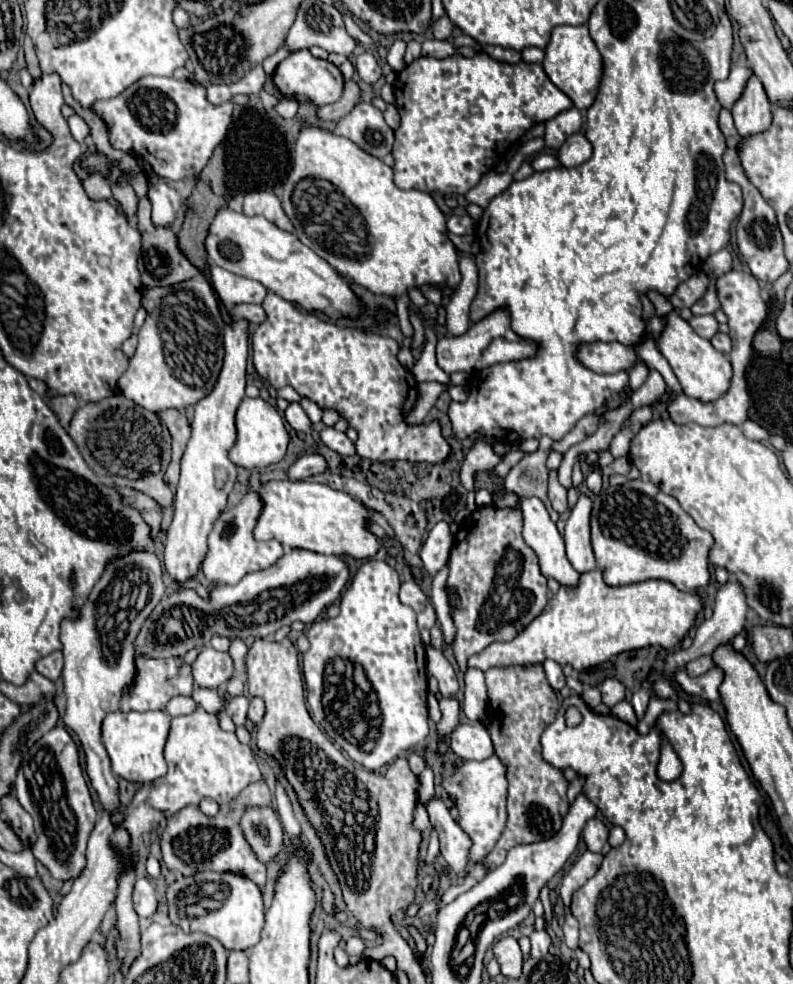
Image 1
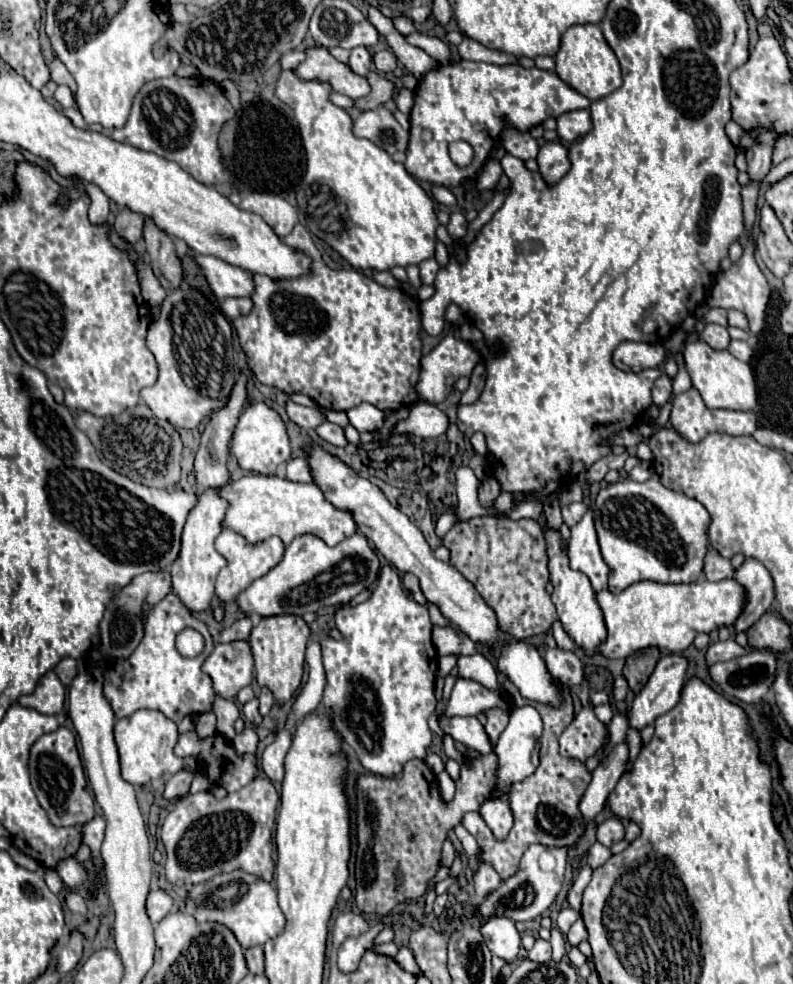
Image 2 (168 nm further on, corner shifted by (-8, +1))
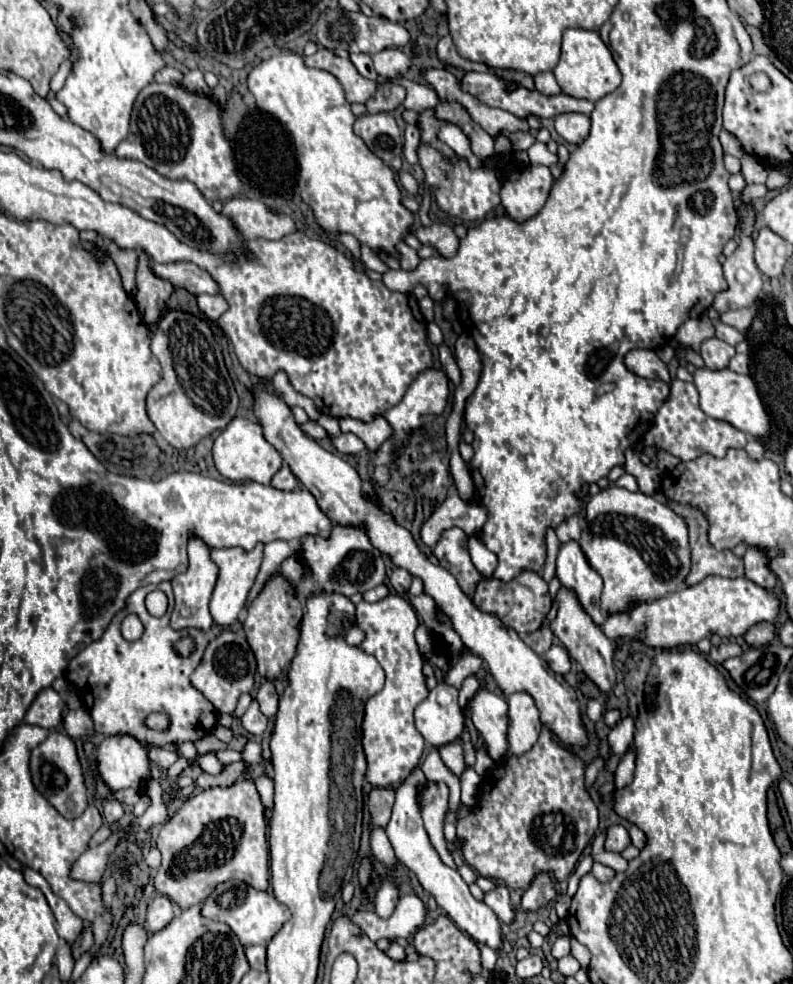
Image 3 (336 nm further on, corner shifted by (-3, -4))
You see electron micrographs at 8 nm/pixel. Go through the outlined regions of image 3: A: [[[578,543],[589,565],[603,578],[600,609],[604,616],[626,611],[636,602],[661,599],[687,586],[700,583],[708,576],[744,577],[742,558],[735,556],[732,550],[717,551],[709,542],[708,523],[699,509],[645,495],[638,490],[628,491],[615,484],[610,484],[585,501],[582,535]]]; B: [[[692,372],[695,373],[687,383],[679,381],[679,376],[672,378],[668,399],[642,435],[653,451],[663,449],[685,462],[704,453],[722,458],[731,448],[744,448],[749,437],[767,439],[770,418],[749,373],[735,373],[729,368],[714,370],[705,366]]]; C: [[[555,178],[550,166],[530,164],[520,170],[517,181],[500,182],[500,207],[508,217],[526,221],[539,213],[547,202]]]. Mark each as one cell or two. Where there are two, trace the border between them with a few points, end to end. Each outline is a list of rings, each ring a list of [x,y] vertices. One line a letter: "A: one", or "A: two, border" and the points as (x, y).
A: two, border (664, 501), (684, 518), (686, 524), (691, 560), (690, 570), (685, 579), (687, 585)
B: two, border (690, 379), (698, 392), (699, 407), (705, 413), (714, 418), (726, 420), (749, 436)
C: one

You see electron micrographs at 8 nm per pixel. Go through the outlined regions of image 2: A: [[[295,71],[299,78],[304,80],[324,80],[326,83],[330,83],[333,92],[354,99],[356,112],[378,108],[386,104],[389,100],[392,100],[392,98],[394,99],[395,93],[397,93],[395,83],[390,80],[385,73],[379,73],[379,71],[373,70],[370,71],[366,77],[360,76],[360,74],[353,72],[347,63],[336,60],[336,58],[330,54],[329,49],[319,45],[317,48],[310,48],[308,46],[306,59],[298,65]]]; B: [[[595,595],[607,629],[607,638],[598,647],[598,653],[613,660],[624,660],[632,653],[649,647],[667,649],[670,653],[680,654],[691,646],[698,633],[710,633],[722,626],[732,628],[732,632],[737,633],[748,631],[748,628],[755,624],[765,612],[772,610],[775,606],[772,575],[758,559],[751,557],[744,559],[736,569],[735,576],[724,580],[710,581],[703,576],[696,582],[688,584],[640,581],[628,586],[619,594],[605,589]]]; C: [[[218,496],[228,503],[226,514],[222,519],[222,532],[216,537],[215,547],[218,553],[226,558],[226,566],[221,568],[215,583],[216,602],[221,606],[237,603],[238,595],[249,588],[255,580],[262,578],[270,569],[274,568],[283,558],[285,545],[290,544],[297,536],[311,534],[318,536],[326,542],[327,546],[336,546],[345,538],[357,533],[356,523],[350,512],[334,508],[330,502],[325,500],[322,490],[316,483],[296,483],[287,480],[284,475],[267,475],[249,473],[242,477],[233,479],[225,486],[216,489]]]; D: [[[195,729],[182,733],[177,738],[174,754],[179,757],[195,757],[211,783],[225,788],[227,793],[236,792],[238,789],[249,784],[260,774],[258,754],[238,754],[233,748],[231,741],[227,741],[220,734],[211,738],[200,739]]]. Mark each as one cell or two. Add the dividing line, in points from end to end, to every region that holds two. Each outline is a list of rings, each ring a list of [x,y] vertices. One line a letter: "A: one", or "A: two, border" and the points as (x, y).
A: two, border (366, 77), (370, 90), (366, 95), (355, 101)
B: two, border (733, 576), (746, 592), (745, 605), (735, 620), (733, 627)
C: two, border (223, 529), (231, 529), (252, 543), (264, 540), (270, 536), (276, 536), (284, 545)
D: one

